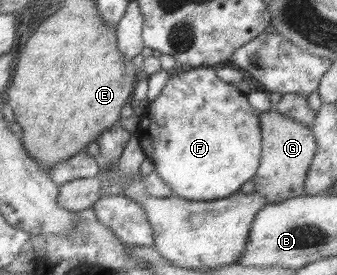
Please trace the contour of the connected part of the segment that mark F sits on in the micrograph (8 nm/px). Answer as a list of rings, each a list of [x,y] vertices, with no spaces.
[[[192,67],[187,68],[180,75],[171,74],[161,94],[148,104],[145,111],[140,112],[140,117],[141,120],[139,120],[138,129],[135,134],[140,139],[142,149],[146,157],[150,158],[153,164],[155,164],[157,174],[165,180],[165,184],[171,187],[173,195],[179,196],[179,198],[185,198],[185,200],[219,200],[227,198],[227,196],[231,196],[234,192],[239,191],[245,182],[253,179],[259,168],[262,157],[260,112],[249,104],[247,95],[239,91],[235,85],[221,80],[217,76],[214,67]]]

